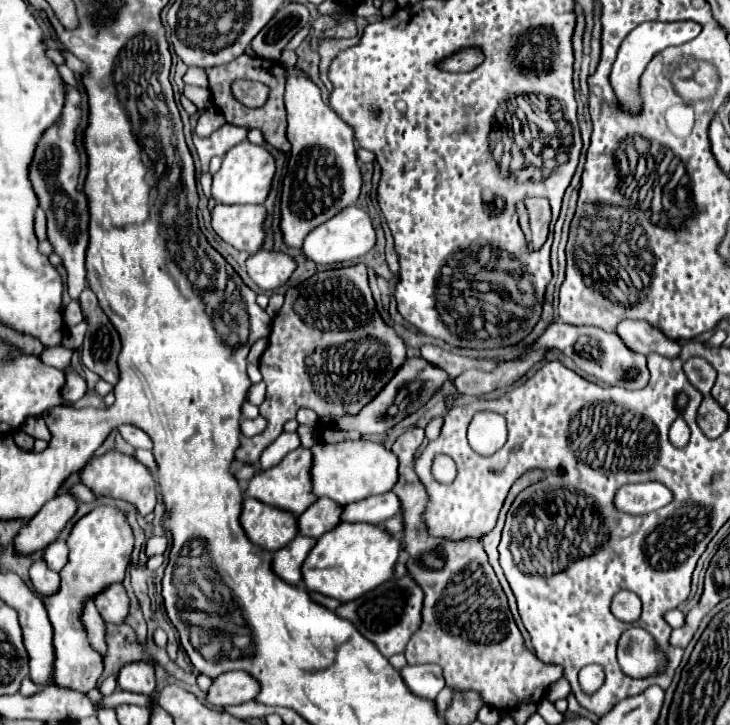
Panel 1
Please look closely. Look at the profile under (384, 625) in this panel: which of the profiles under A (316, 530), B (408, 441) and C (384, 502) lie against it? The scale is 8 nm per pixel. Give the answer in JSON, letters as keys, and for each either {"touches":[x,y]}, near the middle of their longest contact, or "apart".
{"A":"apart","B":{"touches":[421,610]},"C":"apart"}

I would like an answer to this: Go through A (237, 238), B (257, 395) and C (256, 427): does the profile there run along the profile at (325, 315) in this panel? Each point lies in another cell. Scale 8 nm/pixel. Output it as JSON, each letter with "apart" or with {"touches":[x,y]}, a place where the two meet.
{"A":"apart","B":{"touches":[265,392]},"C":{"touches":[258,433]}}

